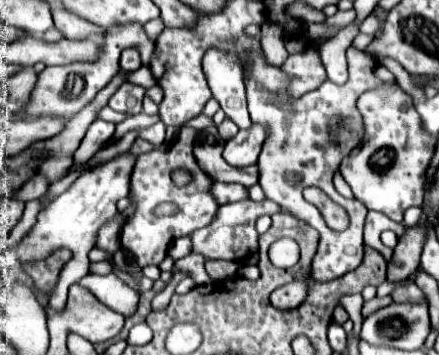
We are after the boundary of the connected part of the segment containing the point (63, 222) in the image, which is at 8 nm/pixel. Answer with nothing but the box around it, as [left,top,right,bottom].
[17,152,137,274]

